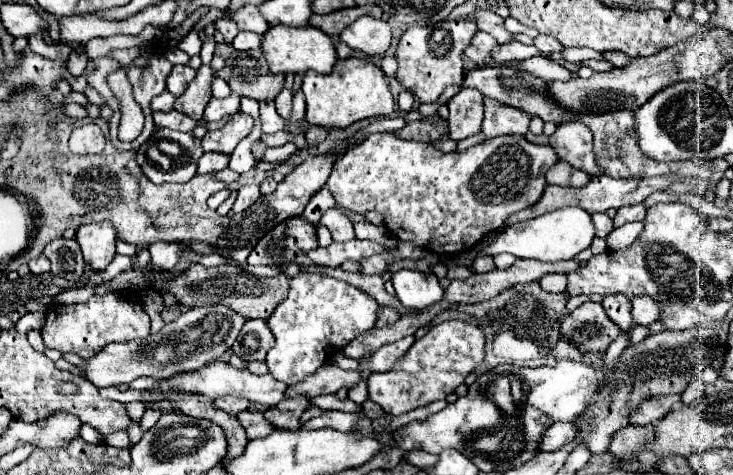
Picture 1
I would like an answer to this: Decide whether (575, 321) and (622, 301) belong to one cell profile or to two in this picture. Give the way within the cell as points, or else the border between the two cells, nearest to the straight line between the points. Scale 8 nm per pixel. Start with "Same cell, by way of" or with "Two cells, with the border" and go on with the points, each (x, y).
Two cells, with the border (602, 303), (610, 320), (623, 331)

